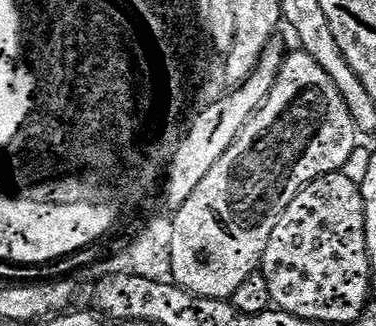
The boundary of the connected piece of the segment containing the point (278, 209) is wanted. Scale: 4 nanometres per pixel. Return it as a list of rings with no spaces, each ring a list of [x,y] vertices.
[[[295,51],[285,55],[277,81],[261,107],[242,126],[233,144],[172,216],[172,279],[194,296],[228,300],[234,290],[263,265],[266,242],[270,242],[270,234],[274,234],[274,226],[278,226],[278,218],[282,218],[286,206],[319,176],[341,171],[345,167],[343,164],[356,152],[358,125],[345,95],[310,54]]]

